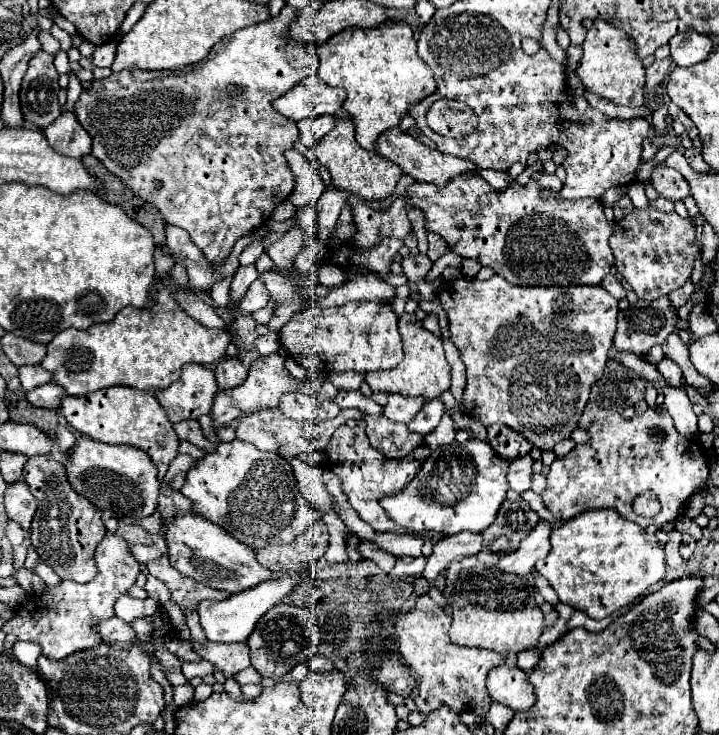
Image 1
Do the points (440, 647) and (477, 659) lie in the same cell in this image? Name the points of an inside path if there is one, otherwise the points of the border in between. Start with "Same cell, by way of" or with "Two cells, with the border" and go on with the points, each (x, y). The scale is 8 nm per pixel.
Same cell, by way of (459, 654)

